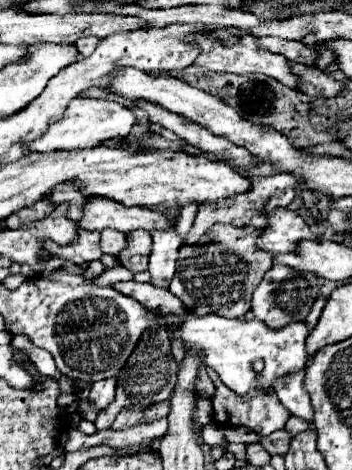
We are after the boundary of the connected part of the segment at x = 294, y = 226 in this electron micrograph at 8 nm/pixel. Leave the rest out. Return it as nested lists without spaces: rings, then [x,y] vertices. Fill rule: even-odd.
[[[279,208],[269,214],[269,224],[265,232],[257,238],[257,246],[271,254],[297,252],[297,244],[301,240],[315,240],[317,234],[309,230],[305,220],[291,210]]]

